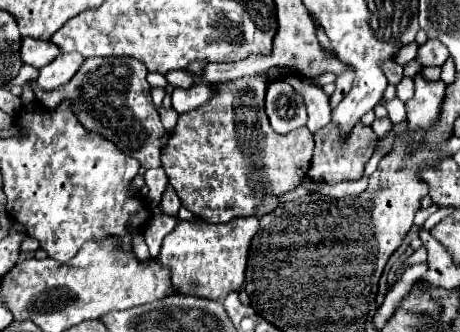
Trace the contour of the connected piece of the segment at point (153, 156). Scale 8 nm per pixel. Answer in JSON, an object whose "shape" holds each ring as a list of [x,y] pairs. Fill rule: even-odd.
{"shape":[[[90,57],[66,85],[54,91],[42,91],[42,87],[32,83],[32,91],[50,109],[56,109],[64,99],[72,99],[72,109],[86,129],[110,139],[126,155],[138,159],[144,169],[150,169],[160,165],[162,135],[166,129],[150,99],[146,73],[146,65],[134,57]]]}

